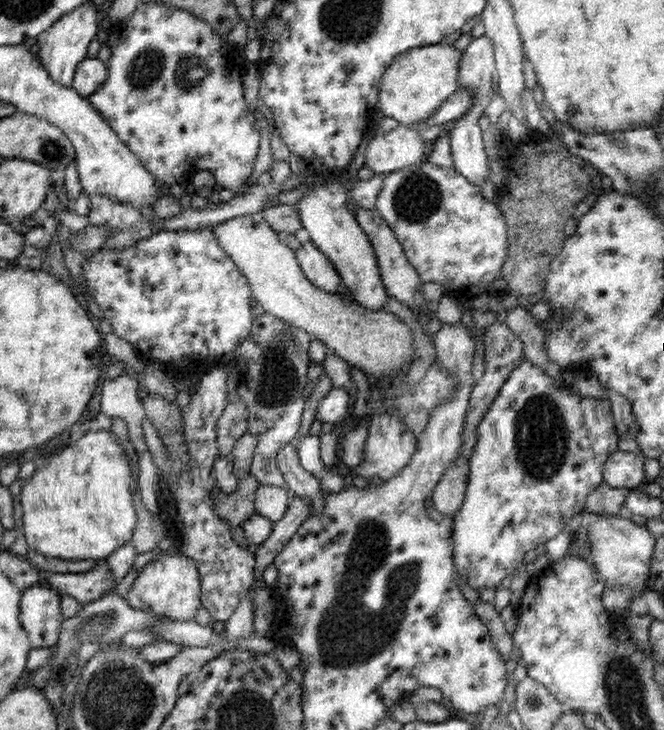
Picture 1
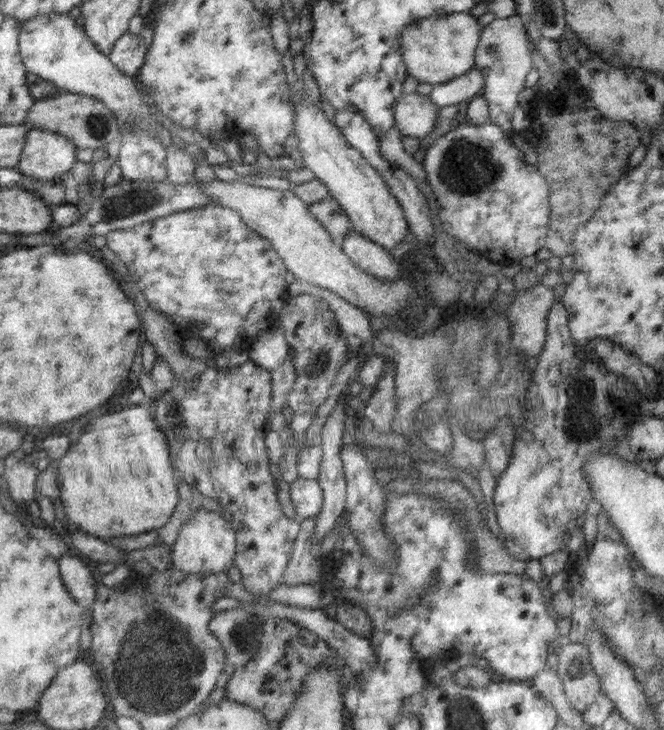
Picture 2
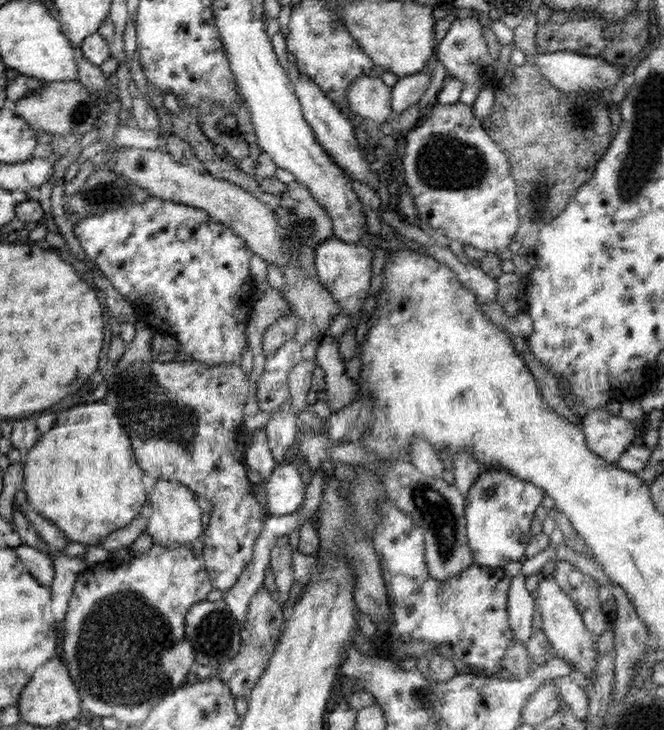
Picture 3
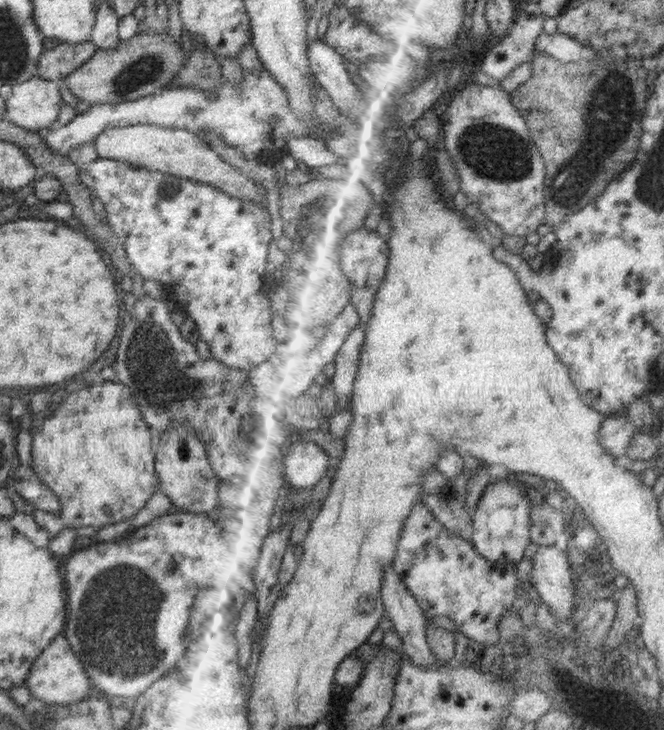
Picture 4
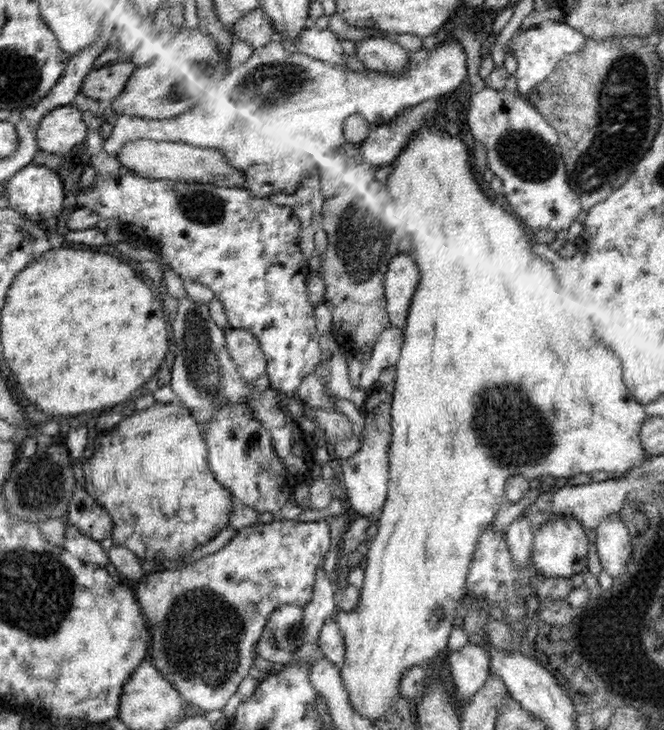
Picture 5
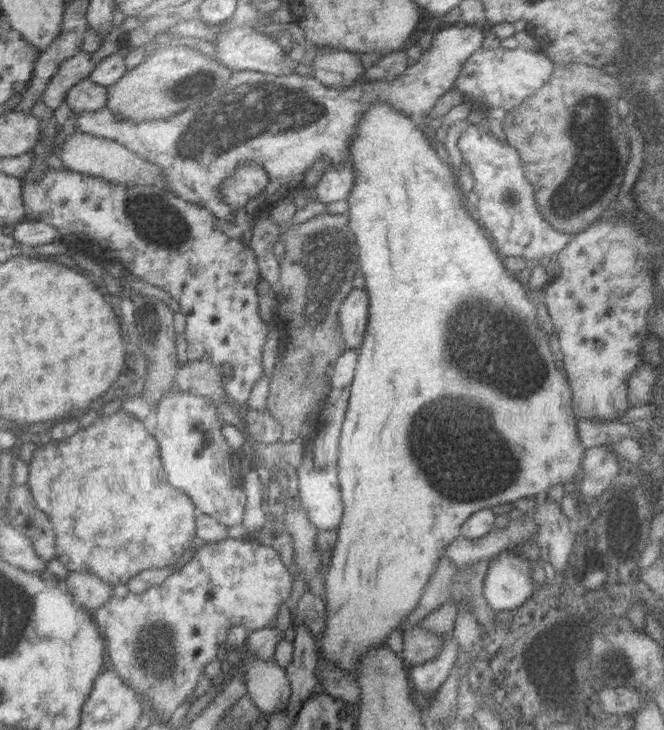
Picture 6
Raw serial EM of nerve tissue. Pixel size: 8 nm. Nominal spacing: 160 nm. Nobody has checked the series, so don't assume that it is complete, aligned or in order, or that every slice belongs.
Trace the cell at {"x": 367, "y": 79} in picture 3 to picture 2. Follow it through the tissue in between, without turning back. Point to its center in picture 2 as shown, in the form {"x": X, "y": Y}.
{"x": 414, "y": 115}

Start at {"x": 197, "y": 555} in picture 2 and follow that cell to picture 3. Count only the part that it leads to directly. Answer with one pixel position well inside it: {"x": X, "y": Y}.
{"x": 177, "y": 520}

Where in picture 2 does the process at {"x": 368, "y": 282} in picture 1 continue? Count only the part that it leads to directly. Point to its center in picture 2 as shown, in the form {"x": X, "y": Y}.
{"x": 351, "y": 180}

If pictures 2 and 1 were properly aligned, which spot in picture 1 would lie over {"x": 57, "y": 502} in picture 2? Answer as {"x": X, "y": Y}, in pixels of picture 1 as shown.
{"x": 14, "y": 528}

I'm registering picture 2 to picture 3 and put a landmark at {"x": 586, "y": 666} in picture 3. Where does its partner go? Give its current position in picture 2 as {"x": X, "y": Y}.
{"x": 616, "y": 673}

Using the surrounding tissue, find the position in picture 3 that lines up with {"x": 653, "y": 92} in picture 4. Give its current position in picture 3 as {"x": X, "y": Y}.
{"x": 616, "y": 100}

